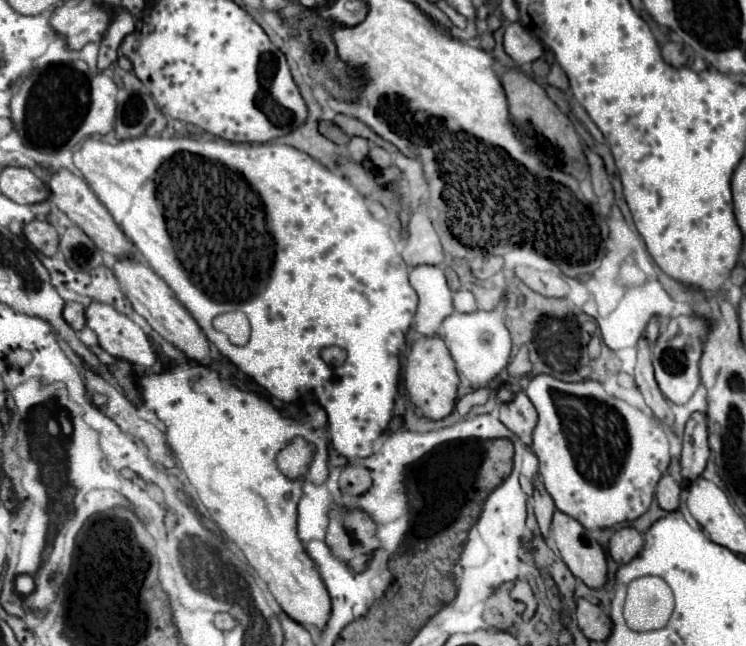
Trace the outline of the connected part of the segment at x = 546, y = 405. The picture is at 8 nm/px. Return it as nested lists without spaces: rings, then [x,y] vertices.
[[[532,376],[526,396],[536,406],[538,426],[532,436],[532,450],[540,460],[542,482],[552,496],[558,510],[574,516],[584,528],[612,528],[616,524],[630,524],[642,516],[654,498],[658,480],[666,474],[670,464],[670,442],[662,426],[656,426],[650,416],[624,400],[606,394],[602,384],[584,380],[582,384],[566,384],[552,376]]]

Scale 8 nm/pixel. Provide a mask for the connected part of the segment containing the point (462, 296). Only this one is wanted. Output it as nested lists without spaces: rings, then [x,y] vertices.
[[[460,290],[454,294],[454,310],[456,312],[474,312],[476,310],[476,300],[474,294],[468,290]]]

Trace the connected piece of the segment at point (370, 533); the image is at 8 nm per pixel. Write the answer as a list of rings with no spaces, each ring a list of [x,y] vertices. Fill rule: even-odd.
[[[334,506],[330,510],[330,526],[326,544],[350,568],[362,570],[372,552],[380,546],[376,538],[376,524],[362,510],[346,510]]]

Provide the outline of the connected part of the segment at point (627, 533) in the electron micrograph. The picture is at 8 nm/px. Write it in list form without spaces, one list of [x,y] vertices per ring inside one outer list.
[[[626,526],[612,534],[612,538],[608,542],[608,552],[610,552],[612,560],[618,566],[622,566],[622,564],[628,564],[642,550],[642,544],[644,544],[642,534],[636,528]]]

